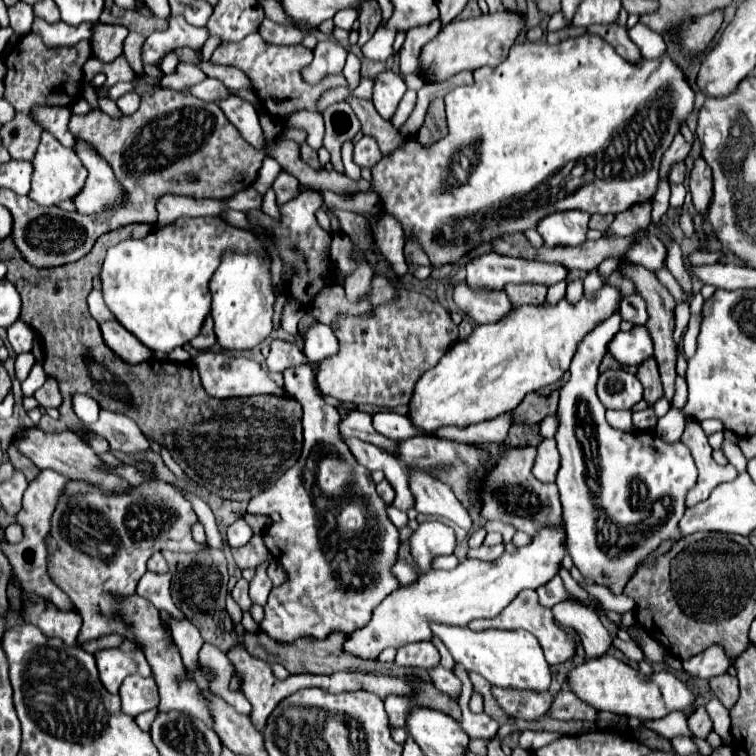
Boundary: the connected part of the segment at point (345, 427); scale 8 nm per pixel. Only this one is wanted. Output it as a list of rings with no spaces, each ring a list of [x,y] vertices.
[[[353,410],[349,412],[349,416],[345,420],[341,420],[341,434],[343,438],[361,438],[365,442],[371,442],[375,446],[381,446],[381,448],[387,448],[387,450],[395,450],[395,442],[383,434],[379,434],[373,424],[371,424],[371,416],[365,414],[365,412],[359,412],[359,410]]]

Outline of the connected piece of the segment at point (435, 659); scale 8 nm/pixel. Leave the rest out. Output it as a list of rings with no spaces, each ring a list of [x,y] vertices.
[[[423,640],[423,642],[403,646],[397,650],[397,656],[395,656],[397,664],[423,668],[423,670],[435,668],[439,664],[439,660],[441,660],[441,656],[439,656],[439,652],[431,640]]]

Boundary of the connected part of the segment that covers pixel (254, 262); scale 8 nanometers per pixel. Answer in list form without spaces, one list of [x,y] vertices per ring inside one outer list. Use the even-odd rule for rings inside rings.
[[[225,252],[219,268],[211,278],[211,318],[215,322],[215,336],[223,350],[251,350],[259,346],[273,330],[273,290],[267,260],[255,254]]]

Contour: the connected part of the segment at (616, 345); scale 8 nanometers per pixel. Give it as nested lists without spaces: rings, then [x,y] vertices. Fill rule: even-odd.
[[[633,326],[629,332],[617,332],[607,344],[607,352],[621,366],[637,366],[653,356],[653,342],[645,326]]]

